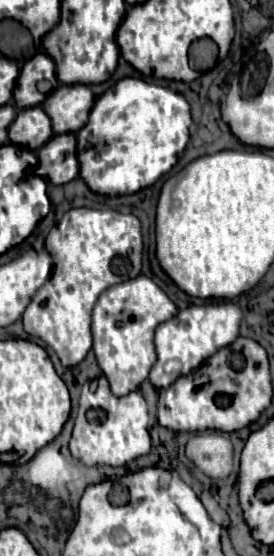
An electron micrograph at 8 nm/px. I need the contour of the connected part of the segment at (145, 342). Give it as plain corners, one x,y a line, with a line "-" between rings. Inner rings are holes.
139,274
133,280
121,282
105,290
93,308
93,352
111,384
115,396
125,396
139,390
141,382
147,380
153,364
157,362
153,332
157,324
171,320
177,314
177,306
169,296
147,276

